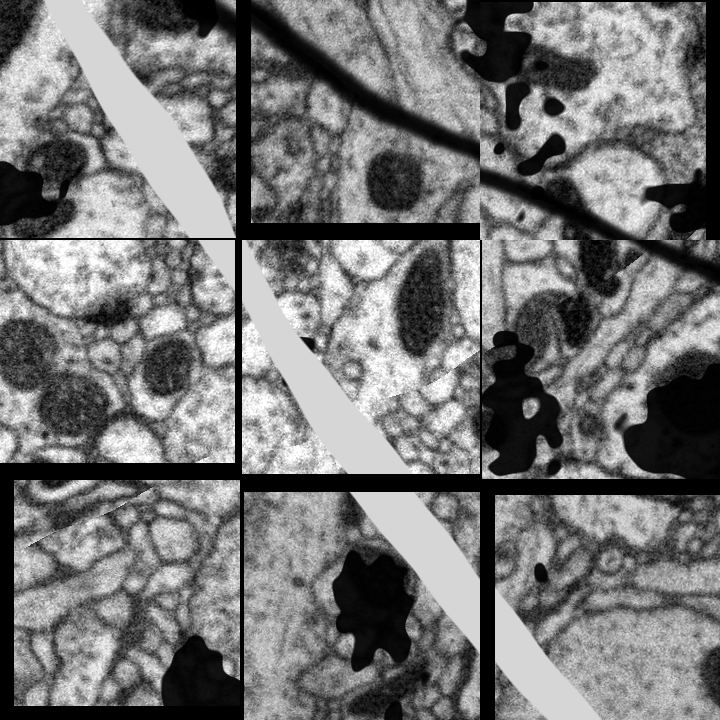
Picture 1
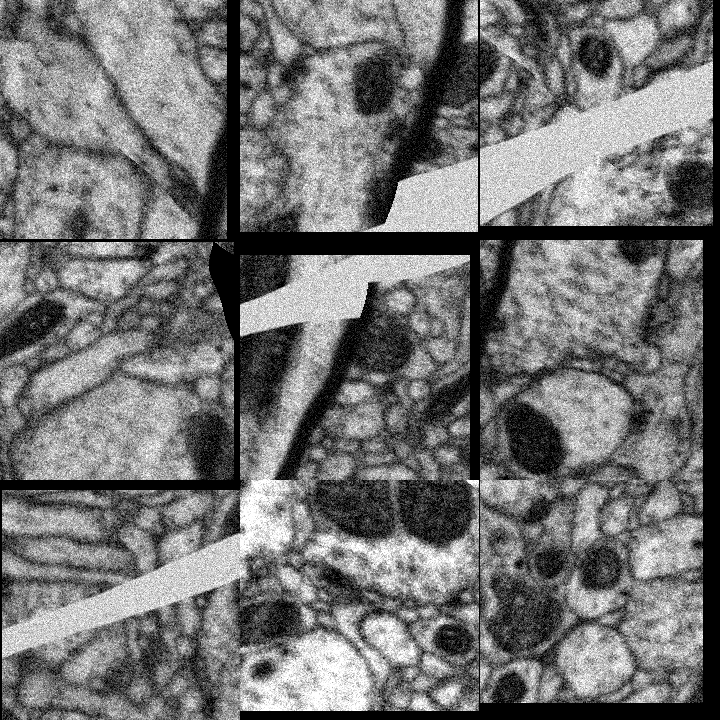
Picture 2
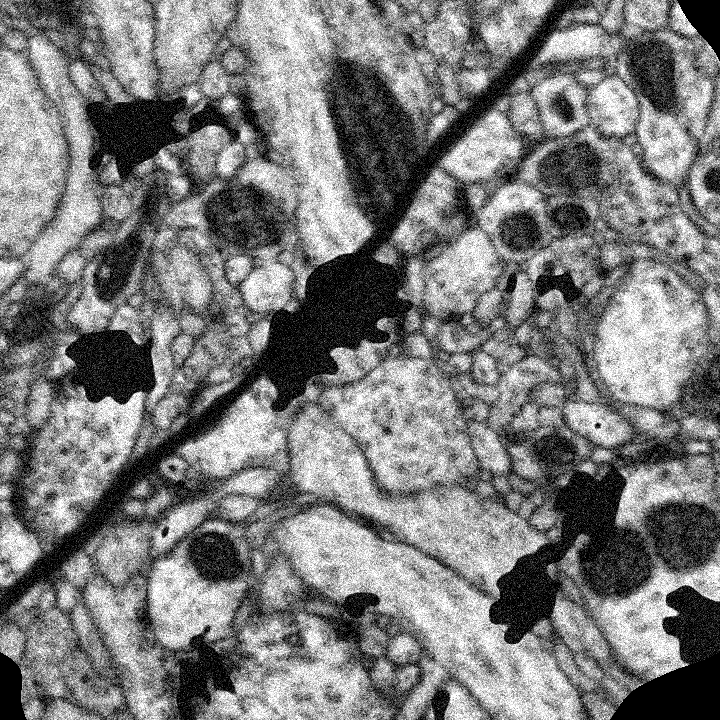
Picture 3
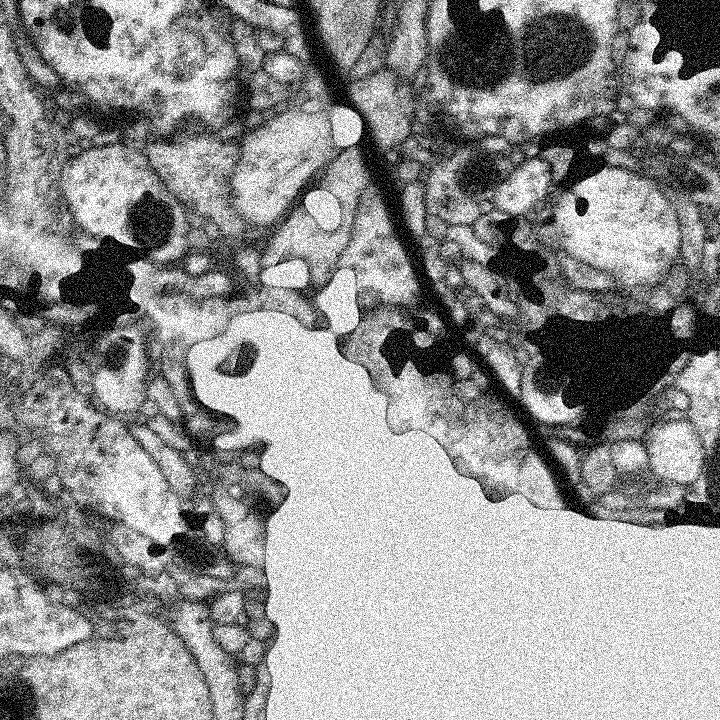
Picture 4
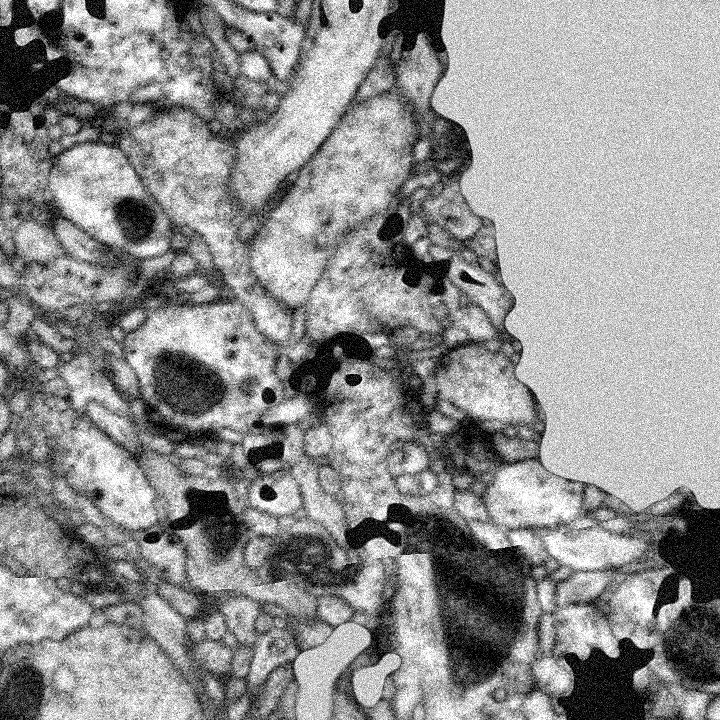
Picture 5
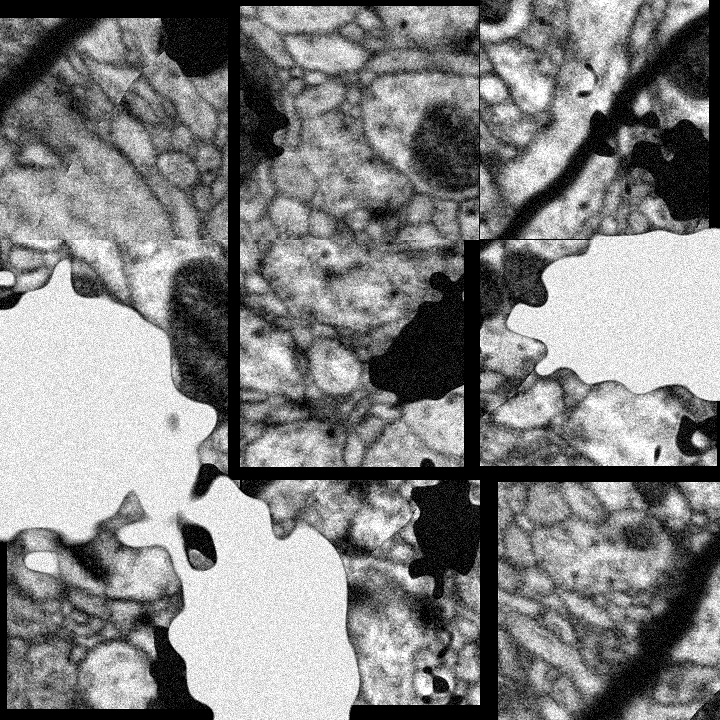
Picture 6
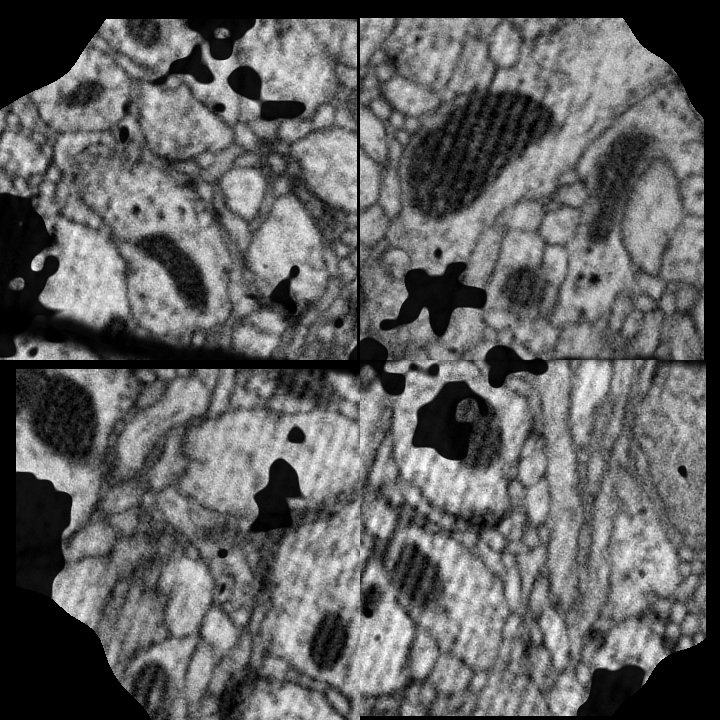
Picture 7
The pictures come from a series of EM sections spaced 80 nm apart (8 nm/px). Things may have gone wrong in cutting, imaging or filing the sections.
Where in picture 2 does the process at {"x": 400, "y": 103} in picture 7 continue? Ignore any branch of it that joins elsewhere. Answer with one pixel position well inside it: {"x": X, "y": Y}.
{"x": 112, "y": 557}

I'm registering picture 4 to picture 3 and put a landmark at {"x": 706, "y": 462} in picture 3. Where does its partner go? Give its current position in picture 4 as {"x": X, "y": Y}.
{"x": 615, "y": 100}

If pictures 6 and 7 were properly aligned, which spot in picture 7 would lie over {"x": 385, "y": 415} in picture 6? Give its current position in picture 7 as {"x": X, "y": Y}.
{"x": 247, "y": 125}

